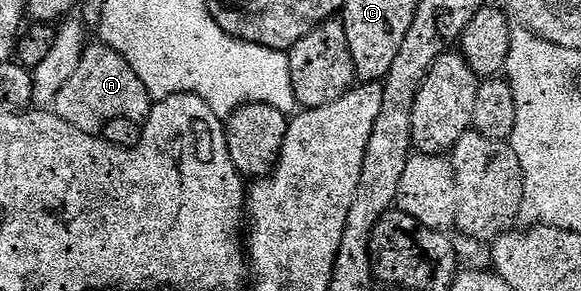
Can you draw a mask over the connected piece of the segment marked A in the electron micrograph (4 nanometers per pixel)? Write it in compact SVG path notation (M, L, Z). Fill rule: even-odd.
M90 44L82 55L80 65L57 94L52 106L55 115L69 125L76 126L84 133L95 133L95 130L102 130L98 128L104 127L106 123L116 120L131 119L138 124L145 123L153 105L147 86L132 70L132 66L122 64L120 54Z

